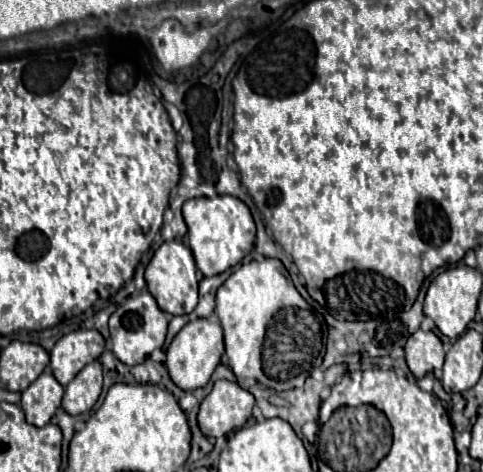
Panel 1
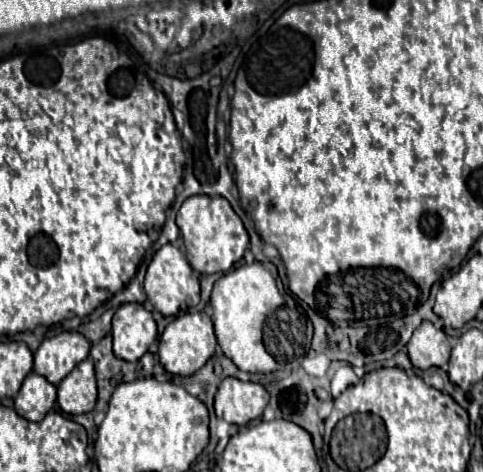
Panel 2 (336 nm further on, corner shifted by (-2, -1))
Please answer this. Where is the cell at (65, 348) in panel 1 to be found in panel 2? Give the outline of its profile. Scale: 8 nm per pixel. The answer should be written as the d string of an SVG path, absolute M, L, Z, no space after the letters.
M59 333L45 339L35 353L35 373L43 375L49 383L59 385L71 369L89 357L91 343L81 333Z

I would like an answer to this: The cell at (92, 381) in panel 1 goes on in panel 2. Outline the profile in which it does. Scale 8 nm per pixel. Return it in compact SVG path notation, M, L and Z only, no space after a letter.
M81 361L57 387L57 403L69 415L93 411L97 401L97 383L93 361Z

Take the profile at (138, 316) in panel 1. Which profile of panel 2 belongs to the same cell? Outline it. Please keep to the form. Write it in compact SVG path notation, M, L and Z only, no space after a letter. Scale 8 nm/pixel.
M125 303L113 315L113 353L125 361L137 361L153 341L157 323L141 303Z

